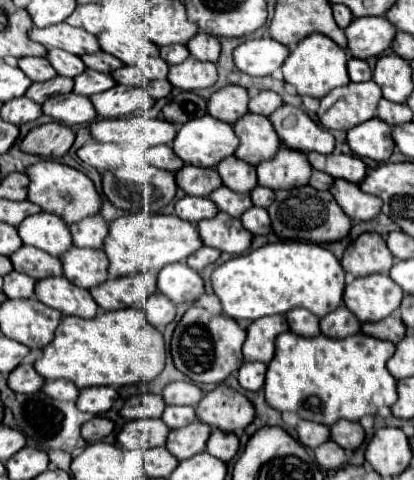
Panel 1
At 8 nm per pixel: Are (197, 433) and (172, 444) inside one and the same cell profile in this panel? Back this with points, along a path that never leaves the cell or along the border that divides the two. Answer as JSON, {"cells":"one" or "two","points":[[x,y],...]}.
{"cells":"one","points":[[178,449]]}

